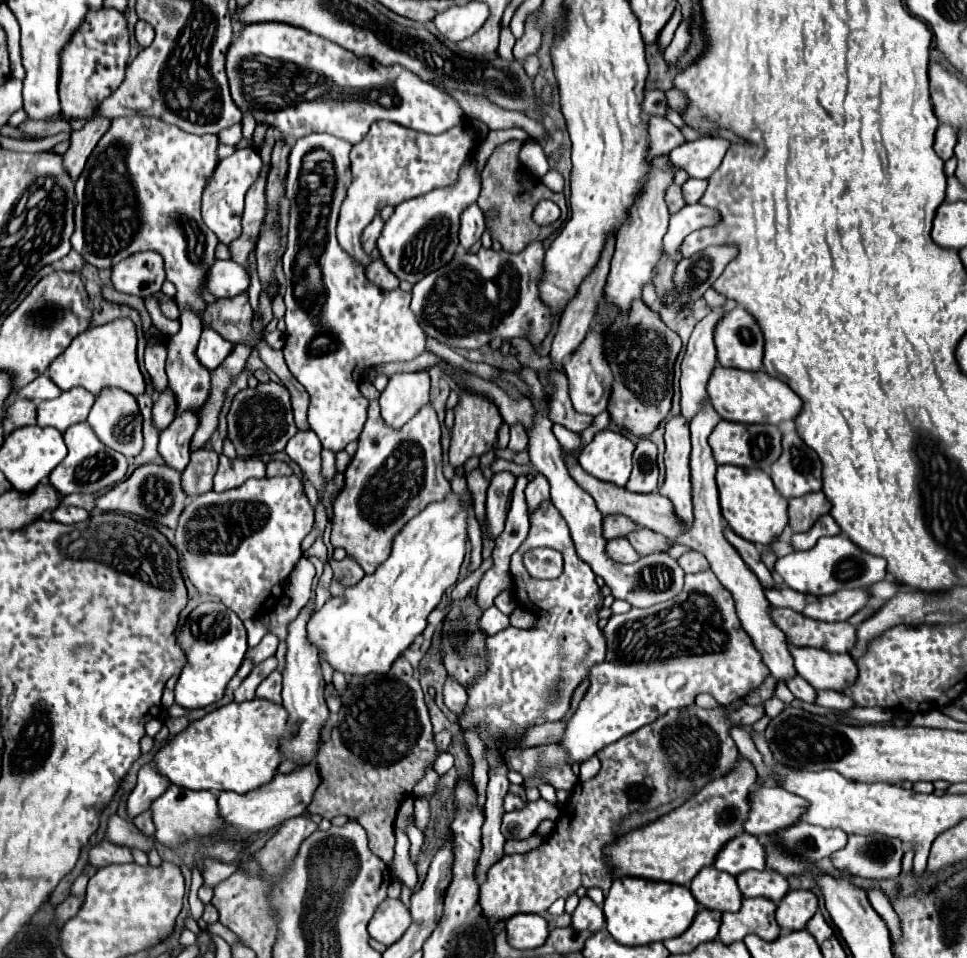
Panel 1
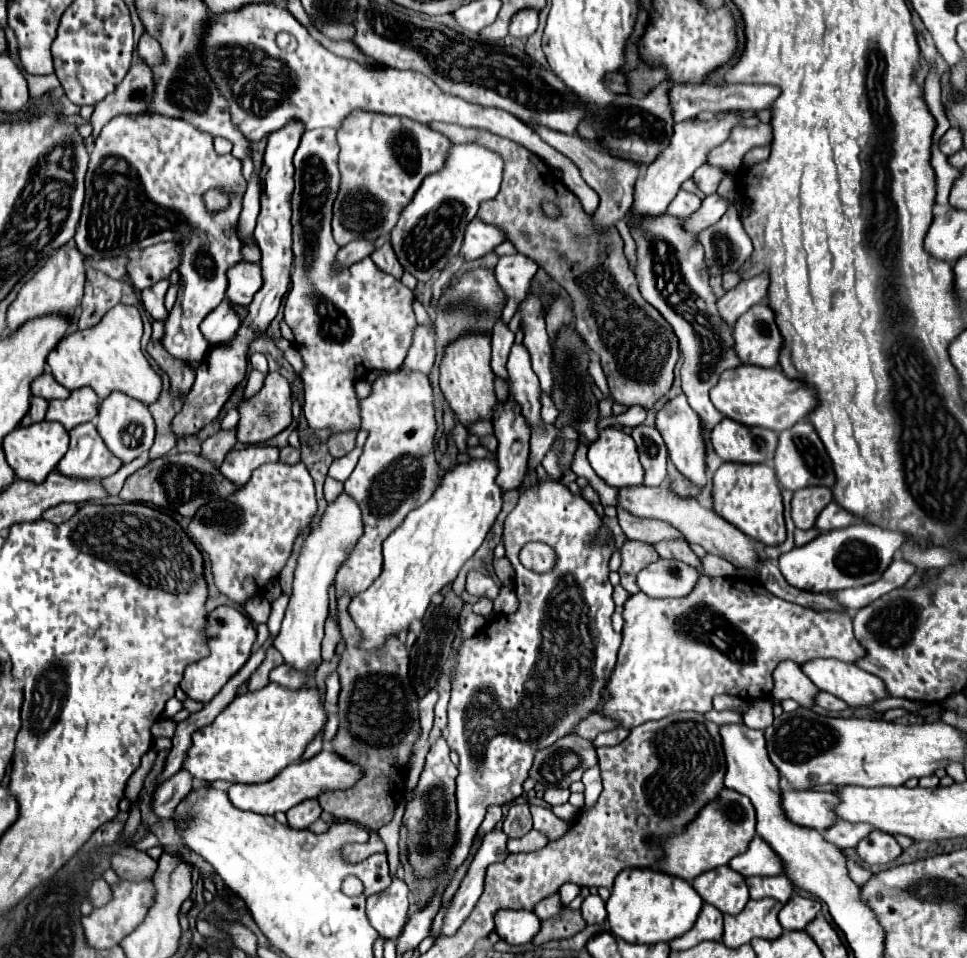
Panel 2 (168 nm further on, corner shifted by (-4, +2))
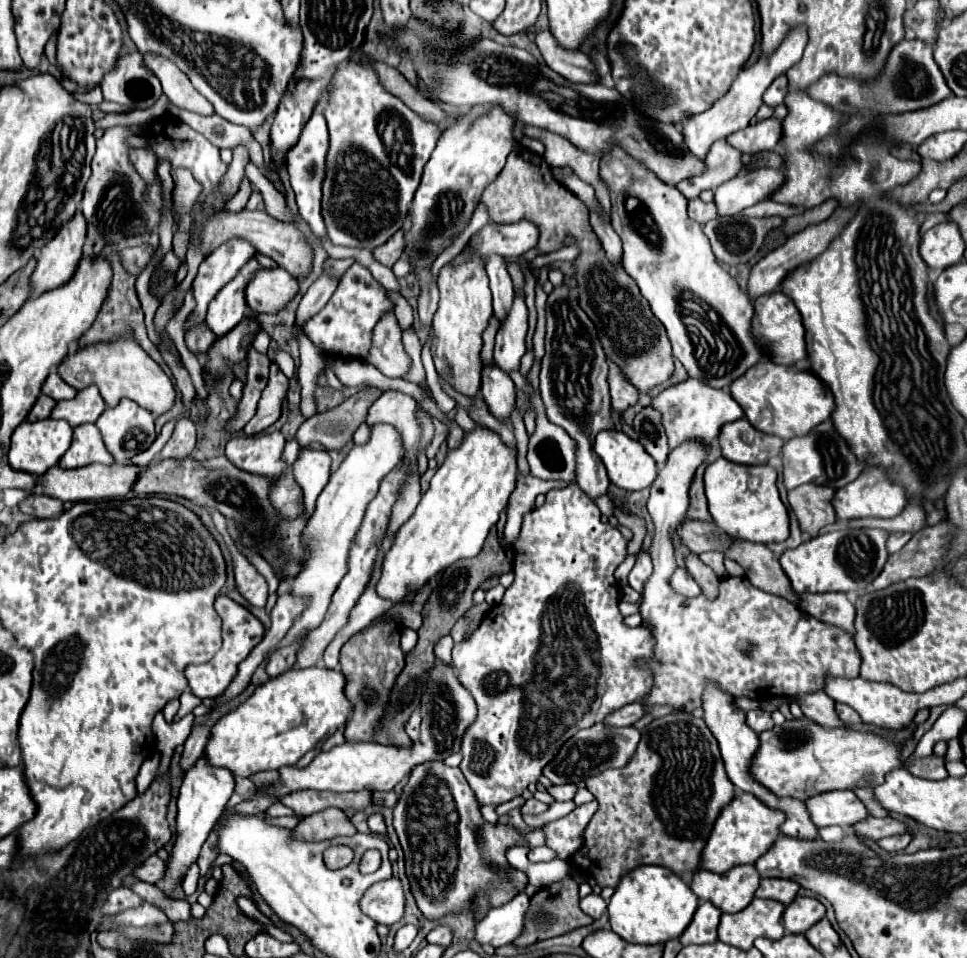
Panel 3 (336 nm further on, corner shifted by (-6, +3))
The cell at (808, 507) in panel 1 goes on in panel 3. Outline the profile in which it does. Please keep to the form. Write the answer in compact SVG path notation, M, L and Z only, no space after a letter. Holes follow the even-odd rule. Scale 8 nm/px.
M801 485L789 491L789 505L795 511L801 531L809 533L811 537L819 535L827 525L835 523L835 511L831 505L835 491L831 487L821 485Z

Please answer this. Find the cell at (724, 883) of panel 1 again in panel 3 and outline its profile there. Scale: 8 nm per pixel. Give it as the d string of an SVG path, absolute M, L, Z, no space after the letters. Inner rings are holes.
M739 865L727 873L701 869L693 875L691 889L699 901L711 901L723 913L739 913L753 901L759 881L755 865Z

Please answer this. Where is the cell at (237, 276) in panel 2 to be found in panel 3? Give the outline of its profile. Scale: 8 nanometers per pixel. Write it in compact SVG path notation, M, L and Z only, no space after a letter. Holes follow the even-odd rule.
M261 269L247 285L247 305L255 313L277 313L299 293L299 281L285 269Z

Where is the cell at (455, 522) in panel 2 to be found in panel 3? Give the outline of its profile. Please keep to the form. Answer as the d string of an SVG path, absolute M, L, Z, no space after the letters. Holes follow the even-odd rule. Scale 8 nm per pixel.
M477 425L473 431L465 433L459 447L449 449L443 465L435 471L431 485L427 493L423 493L415 513L397 531L393 547L385 553L383 575L377 583L377 593L383 599L401 603L407 591L419 591L431 577L447 569L451 563L463 557L475 557L483 547L483 541L489 529L499 521L499 513L505 509L509 495L515 489L515 481L517 481L517 449L515 447L505 445L493 429L487 429L483 425Z

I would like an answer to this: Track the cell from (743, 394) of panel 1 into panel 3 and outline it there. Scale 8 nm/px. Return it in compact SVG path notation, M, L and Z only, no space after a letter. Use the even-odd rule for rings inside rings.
M771 359L759 361L747 369L745 375L735 379L731 385L731 395L743 407L745 419L755 429L777 435L785 441L809 433L809 429L829 419L835 409L833 393L829 393L829 387L821 383L817 375L807 369L799 369L797 365L777 365Z

